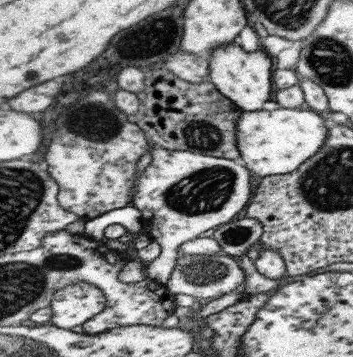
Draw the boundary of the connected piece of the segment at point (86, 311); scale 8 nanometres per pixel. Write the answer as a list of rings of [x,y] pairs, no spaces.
[[[68,284],[53,293],[49,304],[53,316],[48,323],[70,330],[99,314],[105,305],[106,298],[102,291],[92,284]]]

